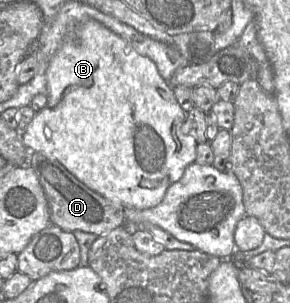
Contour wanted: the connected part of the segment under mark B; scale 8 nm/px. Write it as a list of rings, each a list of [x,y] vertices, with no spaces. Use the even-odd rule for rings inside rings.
[[[91,19],[79,23],[74,28],[70,37],[51,57],[46,71],[46,80],[48,102],[43,109],[36,112],[34,118],[21,133],[24,145],[31,151],[41,153],[58,161],[89,189],[111,200],[113,203],[118,203],[125,209],[133,208],[136,210],[145,210],[153,208],[163,200],[169,186],[177,182],[183,176],[186,167],[195,162],[197,142],[193,135],[185,135],[181,131],[181,126],[186,122],[186,112],[177,102],[173,87],[162,78],[152,60],[140,55],[126,40],[112,32],[100,22]],[[142,180],[154,182],[155,187],[142,187],[140,185]]]

